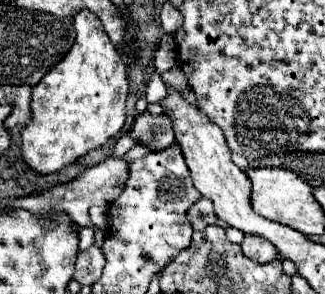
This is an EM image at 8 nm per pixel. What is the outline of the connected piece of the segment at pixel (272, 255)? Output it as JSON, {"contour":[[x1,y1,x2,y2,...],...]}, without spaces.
{"contour":[[246,235,242,241,242,253,256,263,268,263,276,259,276,247,260,235]]}

